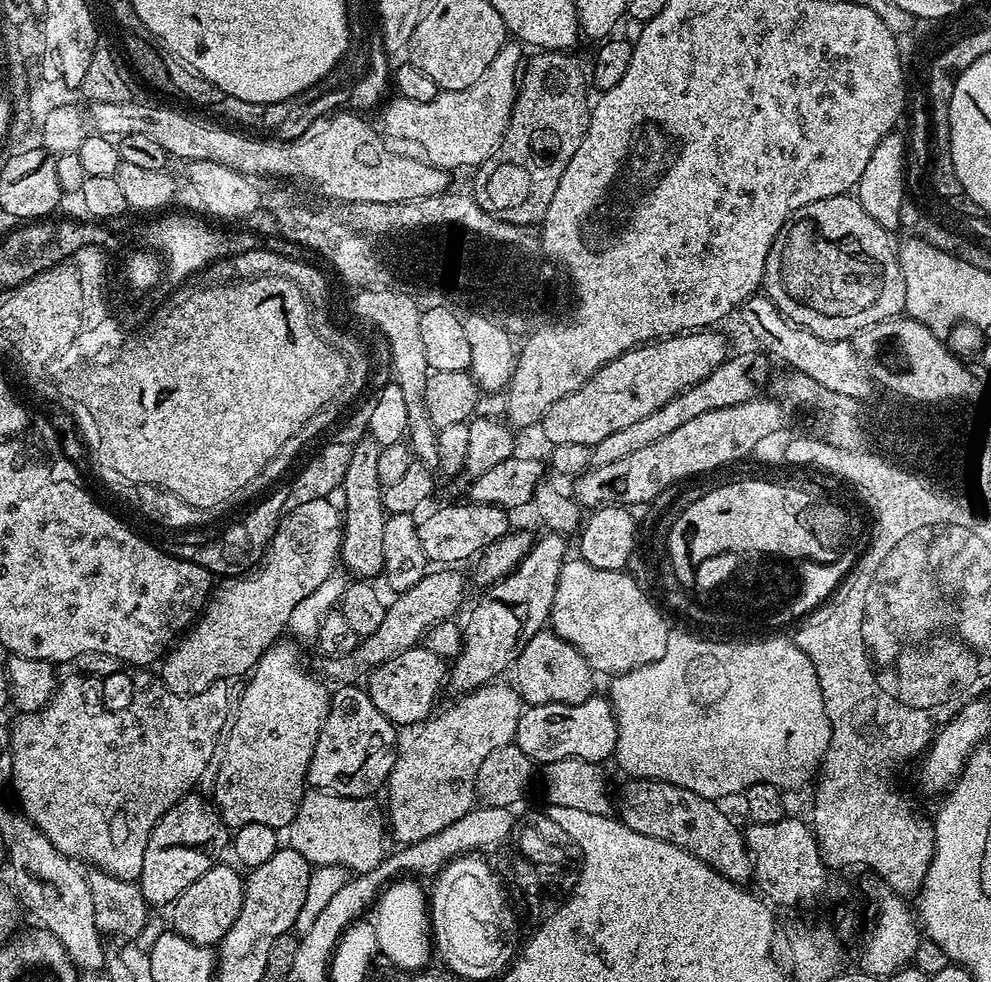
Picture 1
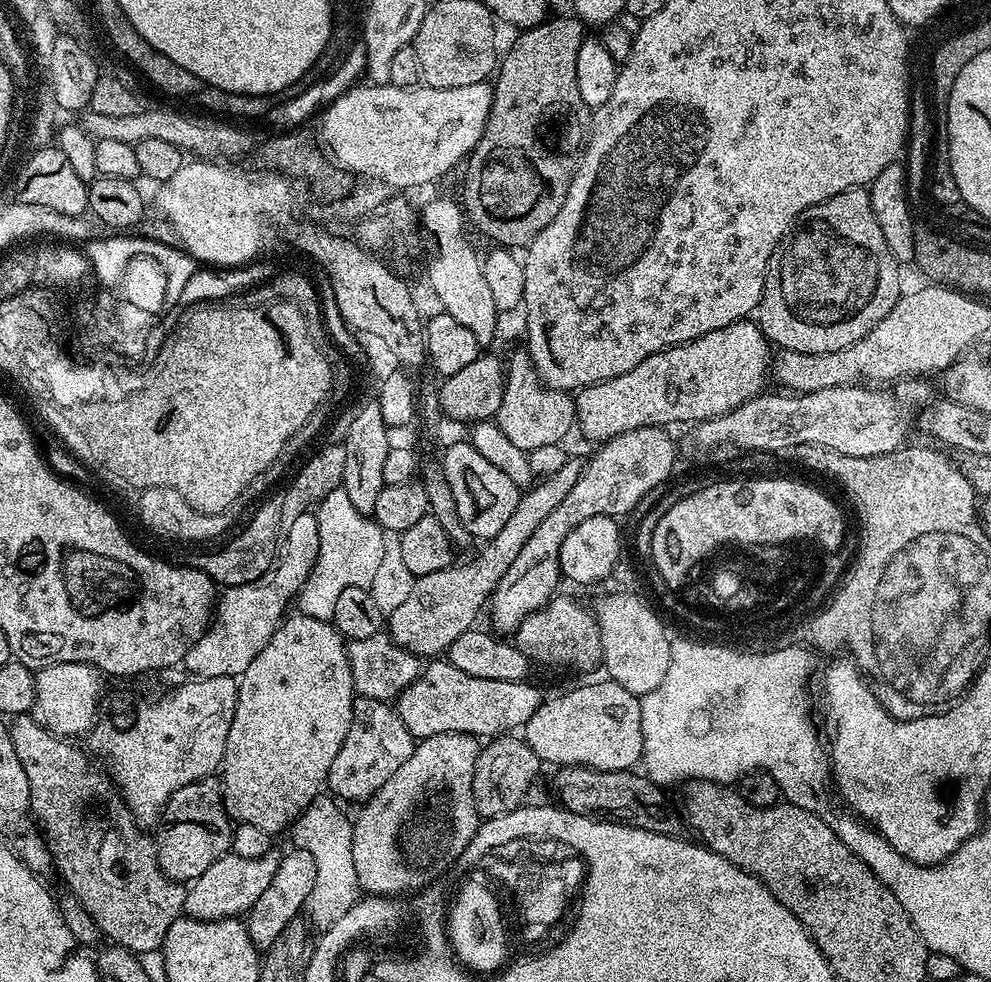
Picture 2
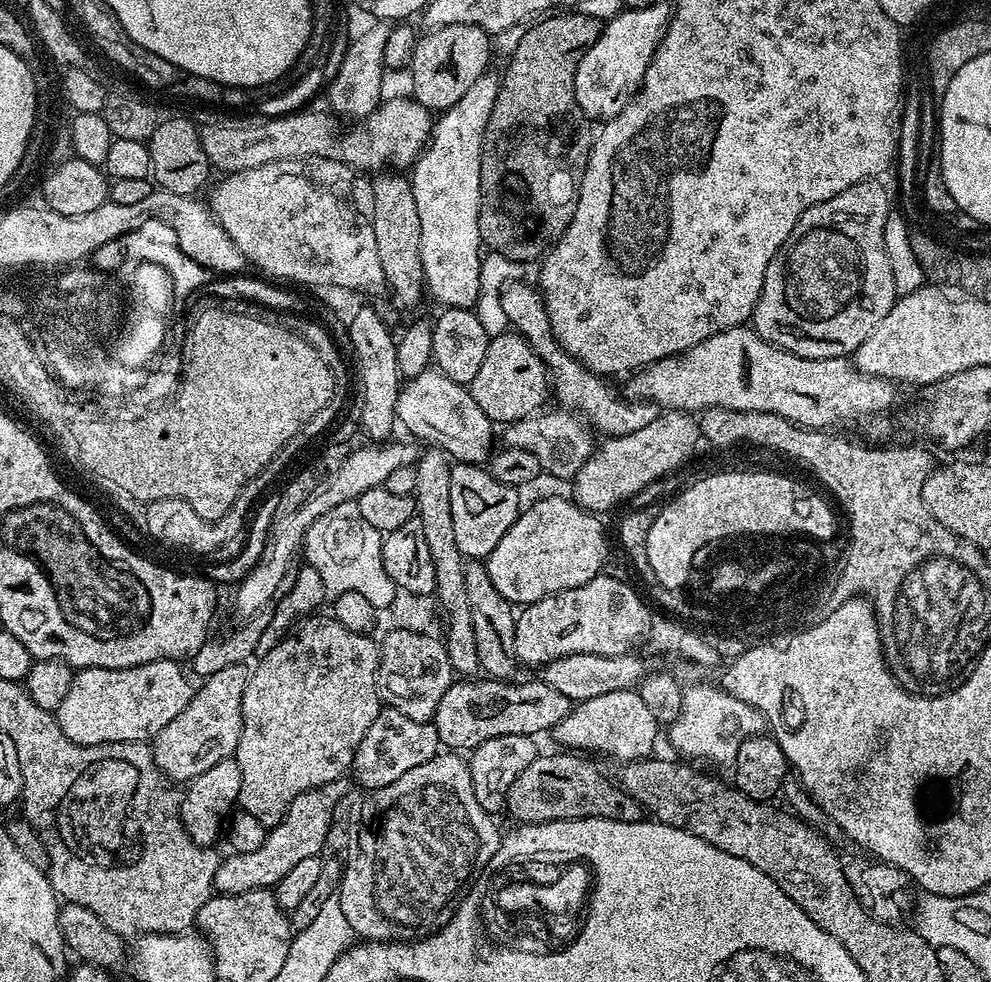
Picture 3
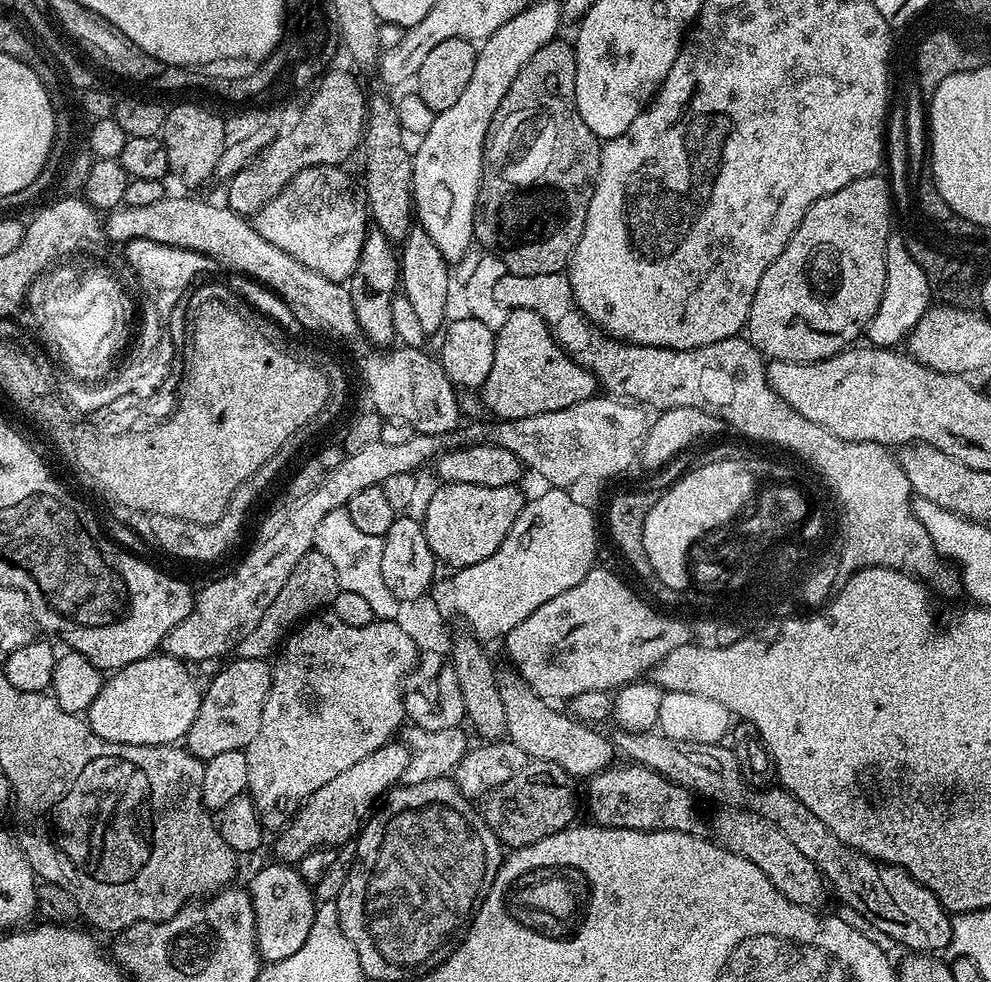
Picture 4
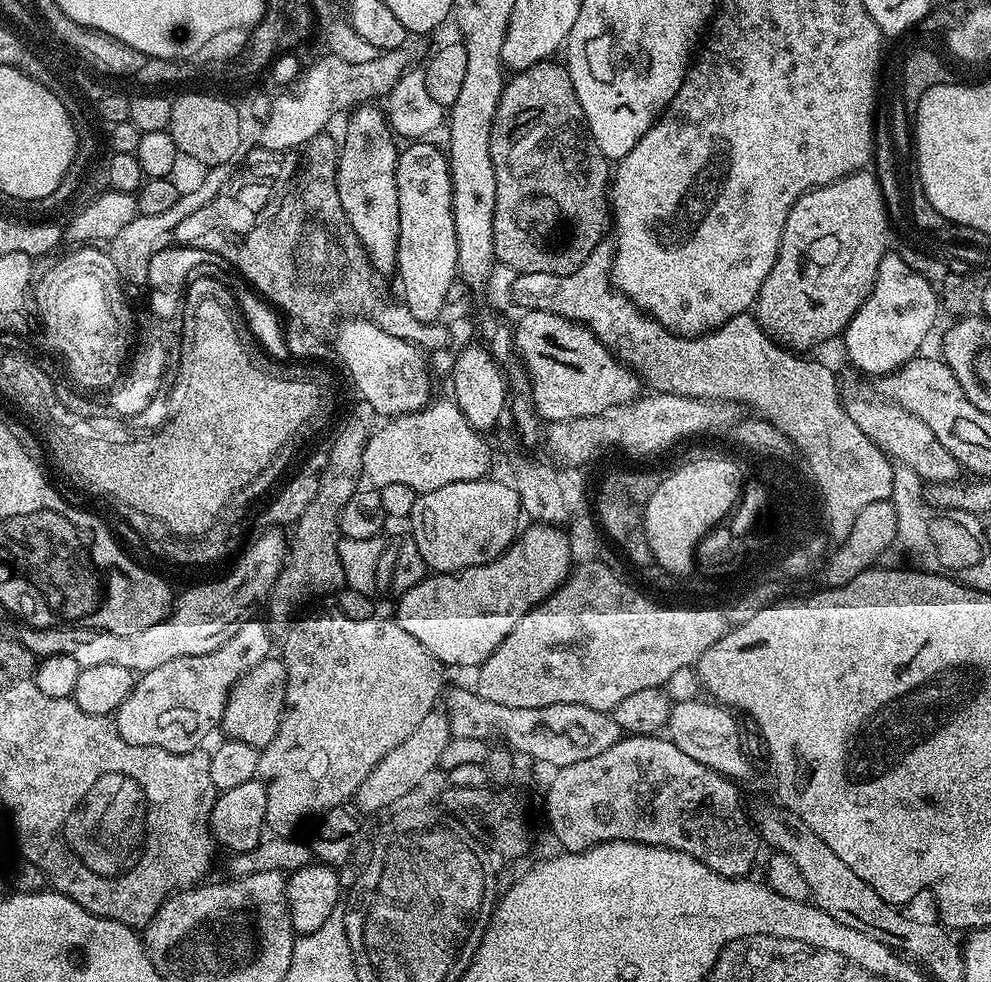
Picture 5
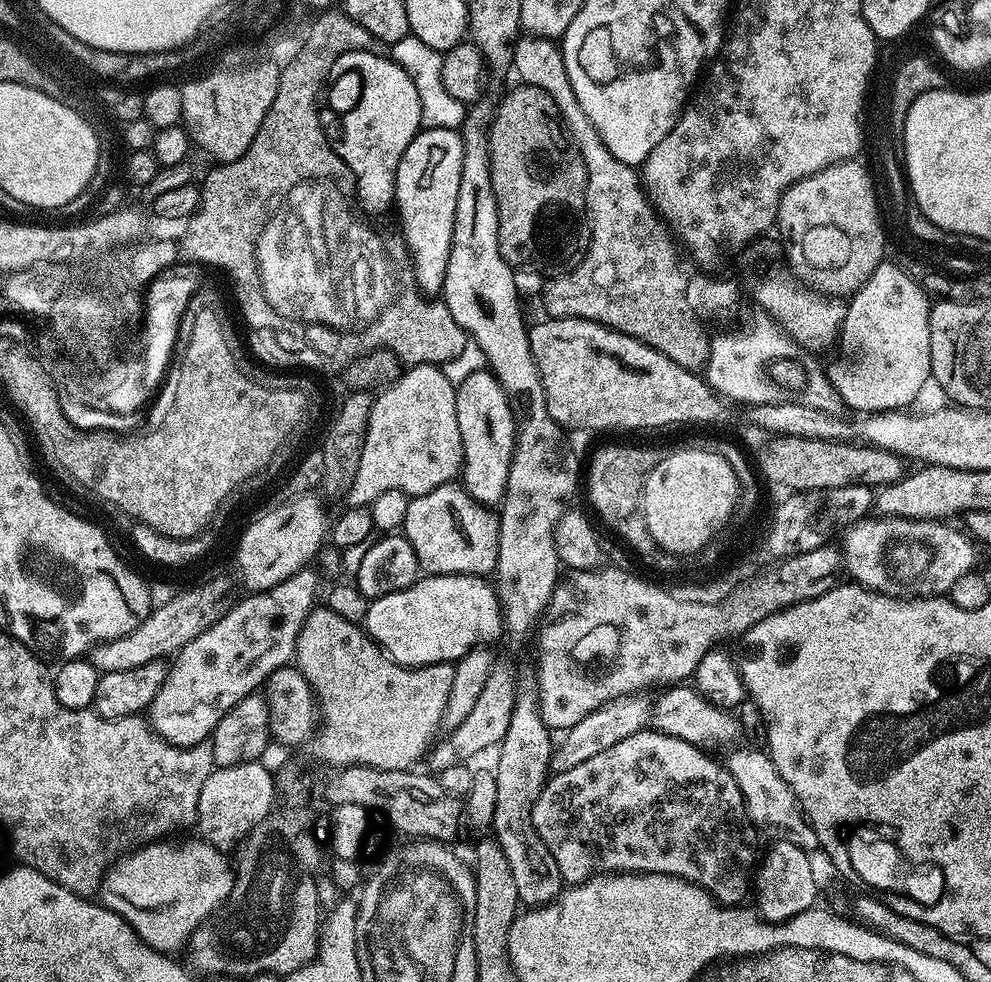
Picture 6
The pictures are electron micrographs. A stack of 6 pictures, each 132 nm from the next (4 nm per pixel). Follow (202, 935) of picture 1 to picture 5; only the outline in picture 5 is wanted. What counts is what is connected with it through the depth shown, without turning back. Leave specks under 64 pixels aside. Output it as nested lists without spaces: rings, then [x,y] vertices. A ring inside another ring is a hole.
[[[434,710],[426,714],[426,718],[418,722],[414,734],[410,734],[406,742],[398,742],[398,746],[394,746],[394,750],[390,750],[390,754],[386,754],[386,758],[382,758],[382,762],[378,762],[378,766],[374,766],[370,774],[366,774],[362,786],[358,786],[354,797],[355,807],[361,813],[380,812],[383,808],[398,803],[403,796],[410,795],[432,771],[437,771],[442,750],[446,750],[452,737],[447,712]]]

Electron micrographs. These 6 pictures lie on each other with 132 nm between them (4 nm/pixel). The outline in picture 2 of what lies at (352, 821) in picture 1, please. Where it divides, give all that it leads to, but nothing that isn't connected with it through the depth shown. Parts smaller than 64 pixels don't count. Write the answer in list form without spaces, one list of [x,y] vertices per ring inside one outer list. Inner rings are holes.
[[[321,794],[306,806],[306,810],[291,825],[292,844],[308,851],[314,858],[318,874],[314,878],[314,890],[306,905],[306,916],[316,930],[329,928],[357,902],[360,892],[358,874],[354,870],[352,853],[352,820],[331,795]]]

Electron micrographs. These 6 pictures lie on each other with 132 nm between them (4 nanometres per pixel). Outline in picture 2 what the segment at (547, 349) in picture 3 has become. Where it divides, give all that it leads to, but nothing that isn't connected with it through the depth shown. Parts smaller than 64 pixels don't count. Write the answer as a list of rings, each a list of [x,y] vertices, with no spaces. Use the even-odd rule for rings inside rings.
[[[520,346],[512,357],[507,357],[502,406],[498,406],[494,422],[518,450],[529,453],[538,446],[561,443],[563,436],[577,427],[576,401],[569,393],[545,386],[527,347]]]

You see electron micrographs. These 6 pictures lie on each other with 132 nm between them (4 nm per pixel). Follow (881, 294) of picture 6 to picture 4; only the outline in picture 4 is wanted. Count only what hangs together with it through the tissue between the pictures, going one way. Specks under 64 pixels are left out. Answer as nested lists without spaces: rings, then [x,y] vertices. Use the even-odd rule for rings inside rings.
[[[893,234],[886,242],[886,286],[882,302],[868,323],[866,340],[869,345],[878,348],[895,349],[899,342],[907,341],[909,334],[918,326],[918,322],[927,314],[933,303],[933,291],[922,266],[911,257],[905,237]]]

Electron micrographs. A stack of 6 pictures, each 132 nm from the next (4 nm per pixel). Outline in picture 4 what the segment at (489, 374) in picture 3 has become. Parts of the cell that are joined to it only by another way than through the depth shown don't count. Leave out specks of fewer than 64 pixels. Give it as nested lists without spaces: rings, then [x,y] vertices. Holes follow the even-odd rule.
[[[511,309],[506,322],[495,334],[494,363],[490,365],[490,375],[486,377],[482,389],[482,404],[485,409],[488,407],[496,415],[497,421],[530,418],[534,414],[566,410],[566,406],[574,406],[597,395],[598,385],[595,378],[582,365],[574,363],[566,355],[560,343],[550,334],[546,322],[542,322],[542,318],[534,314],[534,310]]]

